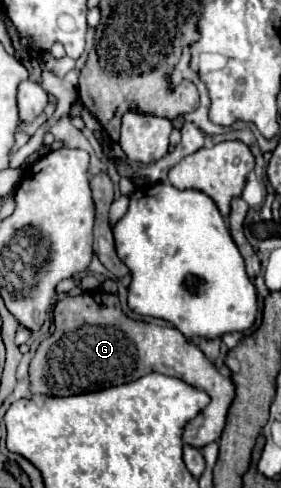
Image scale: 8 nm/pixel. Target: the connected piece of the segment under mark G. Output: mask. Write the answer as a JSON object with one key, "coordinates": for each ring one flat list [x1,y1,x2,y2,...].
{"coordinates":[[88,291,76,297,66,295,60,299,54,307,54,333,46,339,36,349,36,355,30,363,30,389,32,395,74,395,74,393,88,393,94,389,106,389,110,385,124,385,130,383,142,375,148,373,162,373,170,375,176,379,182,379,184,383,192,385,198,391,206,391,210,395,210,405,202,409,192,421,186,423,182,439,184,443,192,447,204,447,210,441,218,441,220,433,226,423,226,413,228,407,234,399,234,383,230,377,222,375,210,359,198,349,196,343,188,341,186,335,182,335,176,327,162,327,154,323,144,323,144,321,134,321,124,315,122,305,118,295,110,293,100,293,100,291]]}

